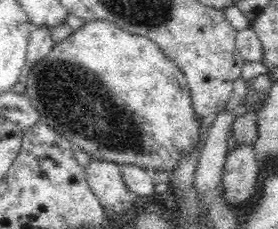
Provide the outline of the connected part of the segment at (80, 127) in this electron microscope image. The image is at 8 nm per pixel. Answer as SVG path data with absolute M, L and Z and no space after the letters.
M107 20L85 22L78 29L73 29L70 35L61 42L54 42L51 51L43 59L39 59L30 69L30 72L27 73L27 79L24 80L24 84L27 87L25 97L29 99L33 108L37 109L40 123L49 125L49 128L63 134L76 148L81 148L86 153L89 153L92 156L92 160L111 161L120 166L123 164L139 165L145 168L149 175L153 176L156 169L164 169L169 173L175 167L177 161L181 159L181 155L193 151L195 143L198 141L199 124L197 124L197 118L193 114L191 94L189 94L185 76L183 76L181 70L168 57L165 57L158 45L148 37L133 35Z

